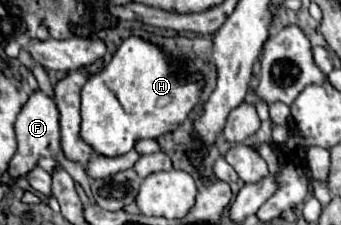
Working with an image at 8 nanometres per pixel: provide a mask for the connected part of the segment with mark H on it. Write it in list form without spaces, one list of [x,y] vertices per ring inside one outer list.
[[[129,37],[103,71],[91,75],[83,85],[79,135],[91,145],[95,155],[125,155],[139,139],[157,139],[163,133],[173,131],[197,105],[201,87],[199,75],[185,79],[159,47],[139,37]]]

